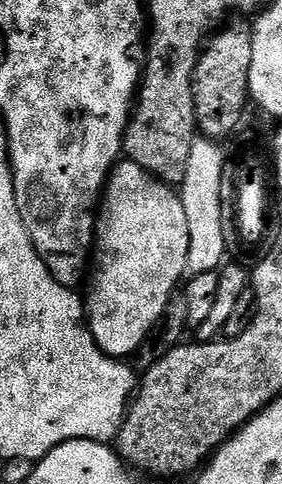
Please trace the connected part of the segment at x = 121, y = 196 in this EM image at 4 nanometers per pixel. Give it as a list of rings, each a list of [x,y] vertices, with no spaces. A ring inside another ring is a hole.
[[[129,159],[116,163],[107,178],[97,209],[93,271],[89,276],[91,289],[85,292],[87,327],[106,356],[134,357],[138,353],[139,347],[161,318],[165,306],[176,295],[181,281],[187,276],[188,258],[189,218],[185,218],[182,195],[172,185],[156,180]]]

